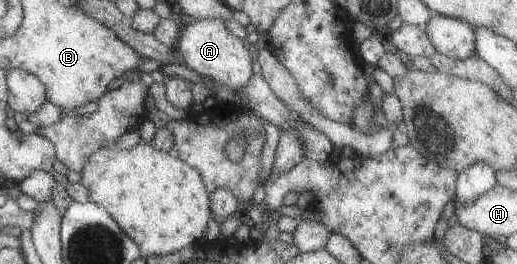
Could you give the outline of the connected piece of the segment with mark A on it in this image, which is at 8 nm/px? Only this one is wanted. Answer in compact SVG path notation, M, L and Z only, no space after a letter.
M204 18L184 24L176 42L180 62L189 70L205 76L231 90L238 91L251 78L251 52L219 19Z

